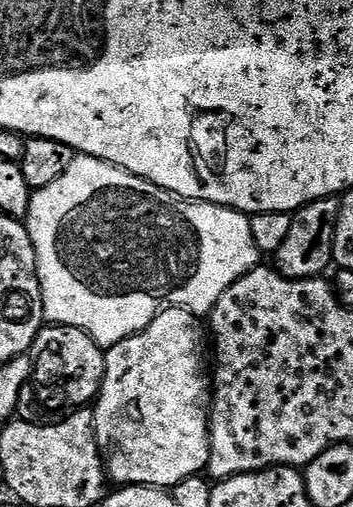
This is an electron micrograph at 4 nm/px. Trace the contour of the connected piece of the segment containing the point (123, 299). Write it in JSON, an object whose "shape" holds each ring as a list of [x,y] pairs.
{"shape":[[[78,154],[71,161],[71,165],[67,165],[67,173],[63,173],[63,177],[51,181],[51,185],[39,187],[33,191],[29,206],[27,226],[31,241],[35,245],[45,318],[53,325],[83,329],[102,349],[108,349],[114,347],[119,341],[147,329],[147,325],[151,323],[163,305],[186,307],[193,315],[208,316],[215,301],[219,301],[219,297],[223,297],[223,293],[227,293],[227,289],[231,289],[231,285],[235,285],[239,277],[243,277],[262,262],[263,252],[255,245],[255,237],[251,237],[249,220],[250,216],[243,211],[220,207],[214,203],[201,203],[198,199],[184,199],[143,177],[135,177],[135,173],[111,165],[107,161]]]}

